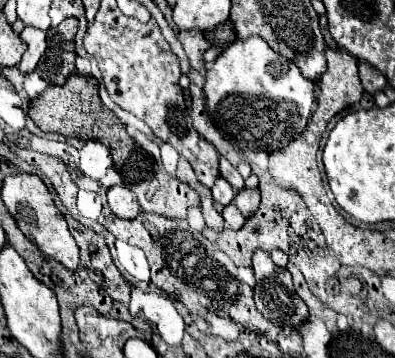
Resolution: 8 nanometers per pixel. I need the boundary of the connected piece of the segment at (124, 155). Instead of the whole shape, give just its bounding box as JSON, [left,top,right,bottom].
[29,73,199,219]

